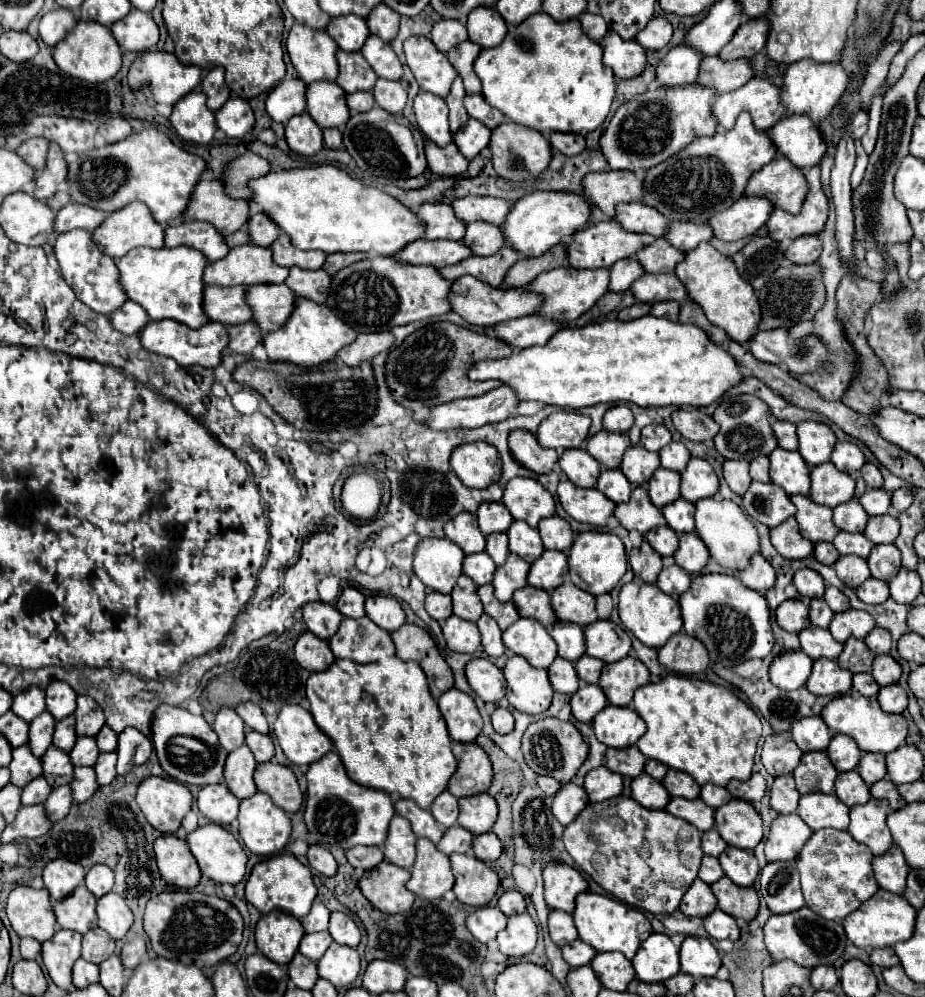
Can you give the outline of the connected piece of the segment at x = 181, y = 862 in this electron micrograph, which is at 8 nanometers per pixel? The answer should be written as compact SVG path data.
M160 836L154 842L158 870L166 884L178 888L194 888L198 886L202 872L188 850L188 844L176 836Z

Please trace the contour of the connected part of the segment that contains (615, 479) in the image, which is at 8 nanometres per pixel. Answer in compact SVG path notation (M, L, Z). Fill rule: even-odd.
M620 468L616 470L602 470L596 488L610 498L612 502L620 504L620 502L628 502L630 492L632 492L632 484L628 482L628 478L622 474Z

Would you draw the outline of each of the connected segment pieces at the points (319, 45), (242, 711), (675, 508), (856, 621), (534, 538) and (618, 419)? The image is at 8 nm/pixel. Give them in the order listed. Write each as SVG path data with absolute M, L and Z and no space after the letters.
M296 22L290 28L286 50L300 80L306 84L316 80L334 82L338 78L338 64L334 58L338 44L328 36L328 32L312 30Z
M250 702L238 704L236 712L246 722L246 726L250 726L252 730L256 730L256 732L268 732L268 722L264 718L264 712L256 704L250 704Z
M678 498L676 502L664 506L662 514L674 532L684 534L684 532L694 530L694 504L692 502Z
M846 610L846 612L838 612L832 618L830 624L830 632L838 642L846 642L848 638L864 638L868 636L868 632L876 626L874 618L868 612L862 610Z
M512 522L512 526L508 528L506 534L510 538L510 552L514 552L514 554L524 552L524 554L520 554L520 558L526 556L524 560L530 564L544 552L538 530L530 528L526 522Z
M612 406L604 414L604 428L610 432L628 432L634 424L634 414L628 406Z

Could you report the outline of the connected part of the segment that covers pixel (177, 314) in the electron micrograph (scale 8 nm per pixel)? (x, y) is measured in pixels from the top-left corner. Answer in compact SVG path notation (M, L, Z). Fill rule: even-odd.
M188 246L178 248L136 248L130 250L124 258L116 260L120 268L120 282L130 300L138 302L150 316L150 320L178 320L190 328L202 328L208 324L204 314L204 268L208 258L200 250Z

